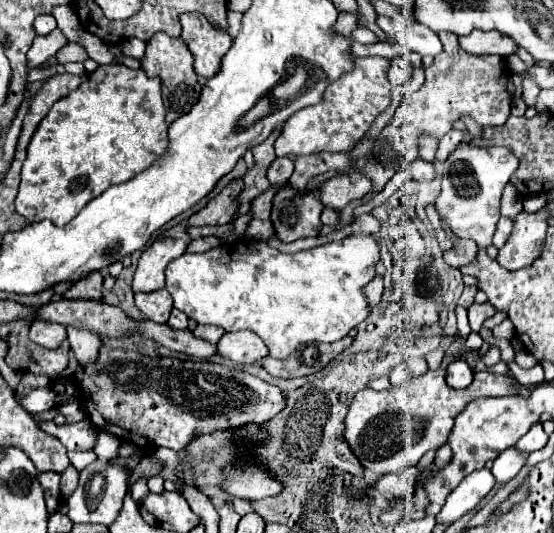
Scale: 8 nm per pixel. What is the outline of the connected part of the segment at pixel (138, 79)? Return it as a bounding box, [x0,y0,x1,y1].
[16,62,168,226]

